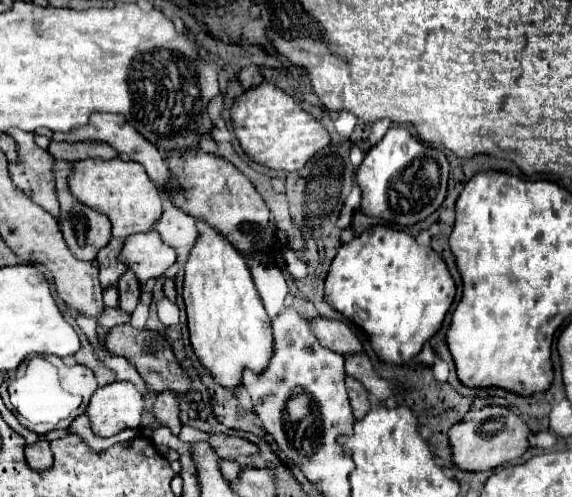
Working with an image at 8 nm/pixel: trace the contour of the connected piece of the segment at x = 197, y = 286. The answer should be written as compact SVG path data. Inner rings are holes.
M197 220L201 236L185 266L183 300L189 320L189 340L197 360L227 390L243 384L243 372L263 372L273 352L271 320L263 308L245 258L203 220Z

